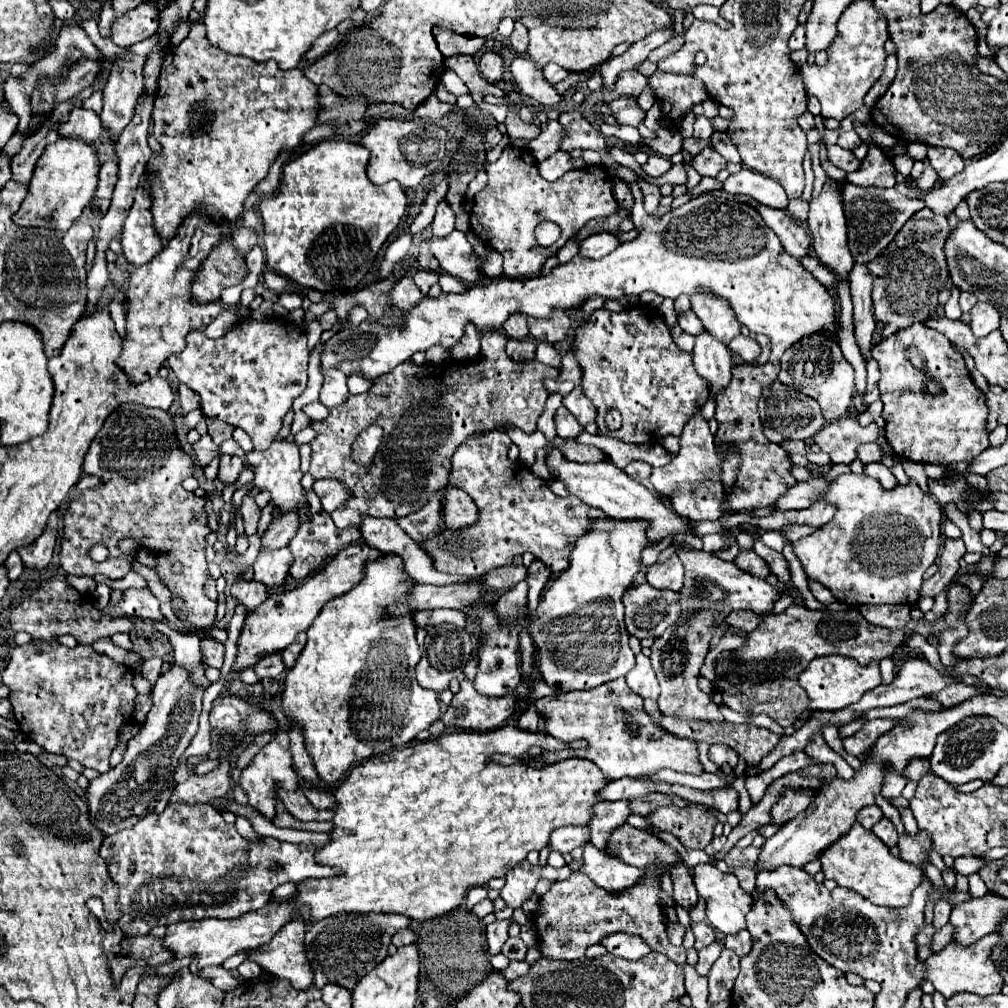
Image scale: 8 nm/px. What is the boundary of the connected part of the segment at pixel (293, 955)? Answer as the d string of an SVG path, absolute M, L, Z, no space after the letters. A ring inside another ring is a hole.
M303 920L285 924L271 940L257 950L249 950L249 958L277 978L287 978L297 990L313 988L313 972L305 954L307 926Z

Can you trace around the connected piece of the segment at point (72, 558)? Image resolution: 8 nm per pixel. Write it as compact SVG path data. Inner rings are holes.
M121 404L103 424L103 428L97 432L89 452L85 454L83 462L83 472L99 476L103 480L101 486L101 498L79 498L69 504L65 518L63 518L63 536L61 536L61 550L59 550L59 560L61 568L69 574L83 574L83 576L93 576L93 574L105 574L109 578L123 578L131 570L131 562L137 558L137 550L131 554L125 554L117 548L121 538L133 538L141 544L141 548L153 552L157 558L163 558L165 562L157 562L157 574L161 582L173 592L173 596L183 600L183 610L177 610L175 616L195 628L211 628L215 622L215 608L217 604L209 600L203 592L203 584L209 580L209 570L205 562L205 536L211 532L207 524L207 512L205 512L205 502L203 498L197 498L195 494L187 492L181 482L189 476L195 474L195 460L185 454L179 446L177 434L175 434L175 424L169 412L157 410L157 408L145 408L139 404ZM93 544L105 544L109 550L109 558L101 564L93 562L87 552ZM175 562L183 564L181 574L173 574L171 566Z

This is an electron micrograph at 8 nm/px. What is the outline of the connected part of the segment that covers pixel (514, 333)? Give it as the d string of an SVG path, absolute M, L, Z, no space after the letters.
M511 314L509 322L505 322L503 330L507 332L507 336L523 340L529 336L529 328L527 328L527 318L523 314Z

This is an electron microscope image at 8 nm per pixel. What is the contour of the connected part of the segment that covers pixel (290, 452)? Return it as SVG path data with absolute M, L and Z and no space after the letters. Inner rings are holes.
M277 440L265 452L257 452L257 450L247 452L245 460L247 460L247 466L253 466L255 486L259 486L261 490L269 490L271 500L275 502L277 508L281 508L281 512L289 512L289 510L297 508L301 522L305 522L309 508L307 508L307 500L305 500L305 490L301 486L303 474L299 470L299 446L293 442L287 442L287 440Z

